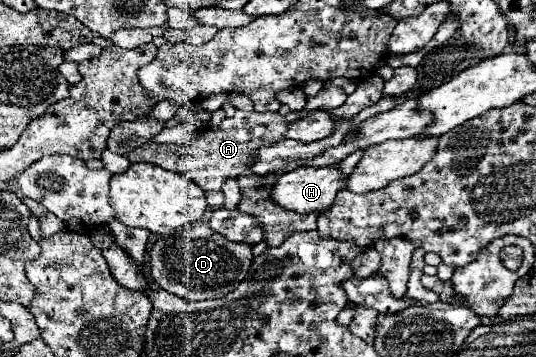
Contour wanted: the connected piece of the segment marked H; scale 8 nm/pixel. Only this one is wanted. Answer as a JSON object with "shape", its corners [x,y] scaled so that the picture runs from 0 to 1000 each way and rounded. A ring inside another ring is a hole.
{"shape":[[[616,462],[616,473],[586,473],[586,468],[556,468],[541,485],[530,485],[511,529],[504,557],[537,591],[560,597],[560,602],[575,602],[575,597],[604,597],[608,585],[616,585],[616,574],[623,569],[627,541],[634,535],[634,518],[646,513],[646,496],[638,496],[631,462]]]}

